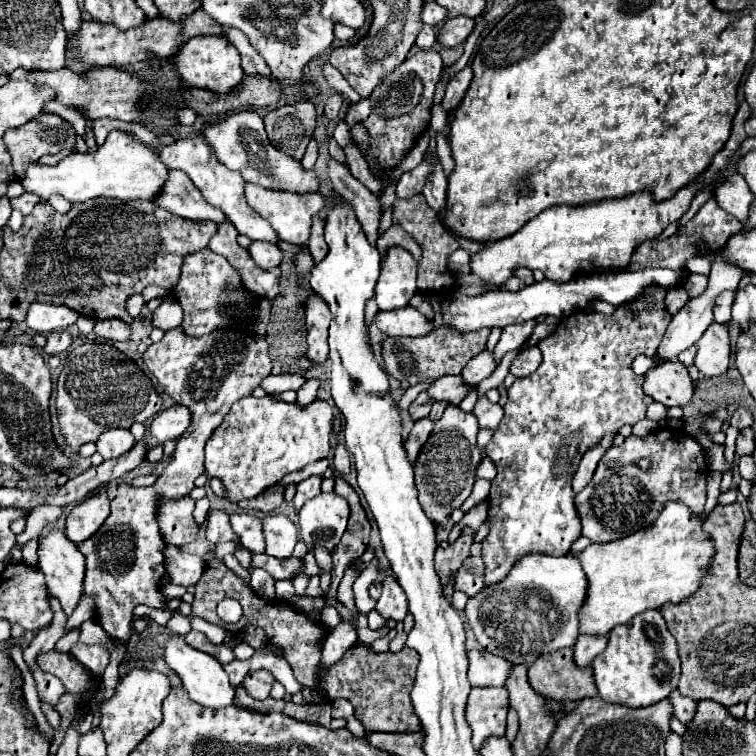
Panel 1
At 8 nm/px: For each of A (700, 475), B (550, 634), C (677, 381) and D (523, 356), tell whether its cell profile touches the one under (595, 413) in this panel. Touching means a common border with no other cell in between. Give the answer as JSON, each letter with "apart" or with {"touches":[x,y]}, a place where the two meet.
{"A":{"touches":[577,515]},"B":{"touches":[523,558]},"C":{"touches":[642,386]},"D":{"touches":[537,366]}}

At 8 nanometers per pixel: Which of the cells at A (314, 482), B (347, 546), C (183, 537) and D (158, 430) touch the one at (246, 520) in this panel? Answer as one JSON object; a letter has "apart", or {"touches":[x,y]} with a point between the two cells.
{"A":"apart","B":"apart","C":"apart","D":"apart"}

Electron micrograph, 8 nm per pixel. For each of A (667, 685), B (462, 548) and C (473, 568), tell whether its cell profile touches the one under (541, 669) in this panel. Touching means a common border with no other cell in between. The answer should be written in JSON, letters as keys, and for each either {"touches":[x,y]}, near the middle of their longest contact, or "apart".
{"A":{"touches":[594,680]},"B":"apart","C":"apart"}

